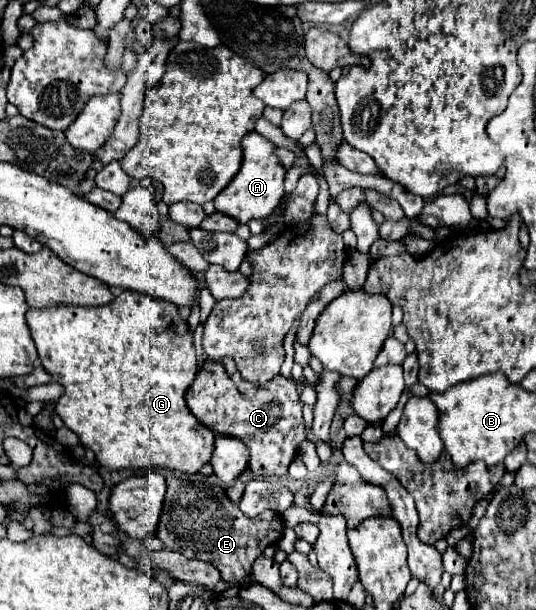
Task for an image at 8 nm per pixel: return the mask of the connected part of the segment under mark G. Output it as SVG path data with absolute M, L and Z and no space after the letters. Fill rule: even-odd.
M122 291L112 303L102 307L62 305L54 309L28 309L26 321L42 367L64 387L64 395L56 401L56 413L94 451L104 469L166 467L182 473L198 473L210 461L216 435L192 415L184 399L198 373L198 365L192 329L180 319L178 307L148 293Z

